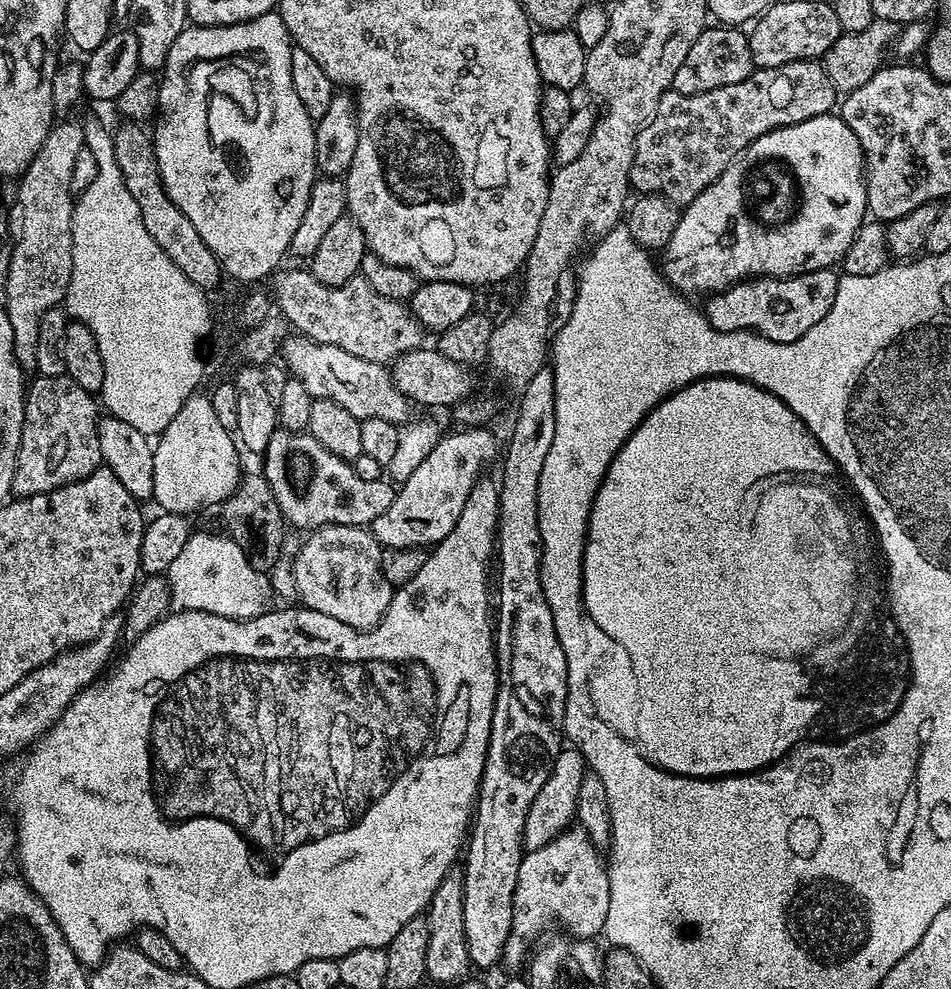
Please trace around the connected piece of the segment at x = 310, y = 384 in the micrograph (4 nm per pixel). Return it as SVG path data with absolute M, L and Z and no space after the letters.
M299 334L284 337L282 363L295 380L310 390L313 400L338 402L338 406L350 410L350 414L361 422L385 419L400 426L409 419L410 401L399 392L391 371L385 365L366 362L366 358L357 358L354 354L346 354L346 350L338 350L338 346L319 344Z

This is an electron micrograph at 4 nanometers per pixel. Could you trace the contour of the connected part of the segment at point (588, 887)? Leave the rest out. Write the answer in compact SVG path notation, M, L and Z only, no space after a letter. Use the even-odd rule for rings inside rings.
M579 826L569 827L567 832L555 836L549 844L542 846L539 852L525 851L524 861L518 866L514 923L508 934L506 960L512 964L523 965L533 947L532 940L539 941L540 932L546 931L551 924L564 924L565 930L568 931L565 933L587 941L593 939L595 932L596 935L603 933L604 915L610 910L610 878L606 874L605 859L601 859L599 855L601 856L601 853L596 845Z

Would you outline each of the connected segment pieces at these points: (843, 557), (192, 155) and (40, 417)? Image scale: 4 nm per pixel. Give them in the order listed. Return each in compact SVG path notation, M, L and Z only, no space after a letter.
M713 376L707 380L696 380L677 392L667 396L649 412L646 419L637 426L634 434L618 450L618 454L610 462L604 480L600 484L598 494L592 503L588 519L588 536L584 540L584 610L587 619L595 627L608 631L615 641L628 648L632 659L636 660L636 676L640 676L640 686L646 688L646 706L642 706L640 716L640 740L644 740L644 752L652 756L652 764L673 772L675 776L738 776L745 772L758 772L761 768L776 763L784 753L795 748L797 744L809 738L847 738L868 728L876 728L886 722L898 710L904 700L910 679L908 650L904 647L904 637L896 628L896 622L885 610L886 592L882 587L882 568L876 565L878 552L874 547L874 532L866 519L865 513L852 505L853 497L848 497L849 489L842 479L842 473L836 463L828 456L828 451L816 441L814 434L797 418L791 410L774 394L762 390L757 384L749 384L747 380L737 380L731 376Z
M273 10L253 20L222 26L185 26L182 34L174 38L174 46L170 46L170 54L166 54L166 62L162 69L160 82L160 106L155 117L156 132L152 136L152 145L156 151L156 161L160 177L164 183L166 194L194 222L194 230L202 234L202 242L210 246L210 250L218 258L223 275L232 280L260 280L271 277L281 267L284 255L289 255L294 230L298 230L298 222L302 222L302 213L306 210L306 202L310 202L310 190L318 179L316 159L314 158L314 134L316 125L306 114L306 110L294 94L294 82L290 78L290 54L294 45L286 30L286 22L282 22L279 11Z
M67 374L37 375L35 379L26 388L22 442L18 446L11 491L11 495L16 498L73 484L75 480L89 476L102 464L96 429L97 397L82 390L82 386L78 386L78 382L74 382Z

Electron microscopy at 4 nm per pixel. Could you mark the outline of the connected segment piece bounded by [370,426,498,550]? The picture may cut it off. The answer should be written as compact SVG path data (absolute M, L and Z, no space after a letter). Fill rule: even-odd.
M468 426L463 430L456 430L460 432L452 432L449 436L446 434L441 435L437 444L434 446L434 450L430 450L430 454L426 454L424 461L418 465L418 470L414 470L414 474L410 474L408 480L403 481L396 488L396 497L394 502L390 502L390 506L387 510L382 510L382 514L372 517L372 522L370 525L370 531L372 532L374 538L378 543L380 543L381 549L385 548L423 548L425 550L431 549L433 546L440 544L442 538L446 538L446 534L450 534L450 530L454 530L454 522L458 522L458 517L462 515L462 506L466 506L466 498L470 498L470 490L474 490L476 481L481 479L484 467L491 462L492 459L497 459L498 448L496 452L496 436L492 432L487 432L487 427L484 426Z

